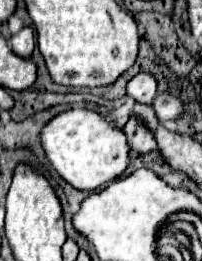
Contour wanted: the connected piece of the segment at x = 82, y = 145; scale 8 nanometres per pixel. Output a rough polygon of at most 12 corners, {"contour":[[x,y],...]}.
{"contour":[[93,110],[41,128],[57,174],[91,192],[127,168],[125,134]]}

